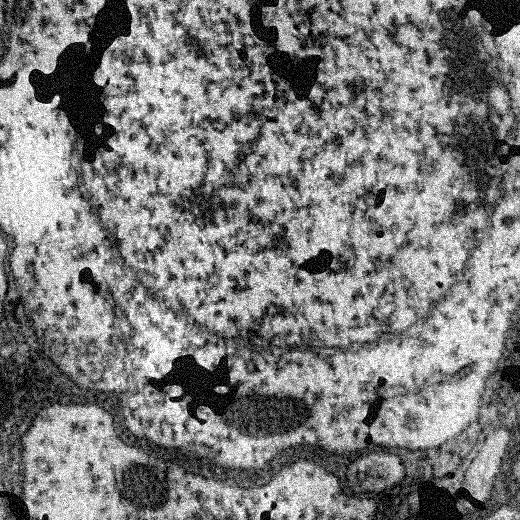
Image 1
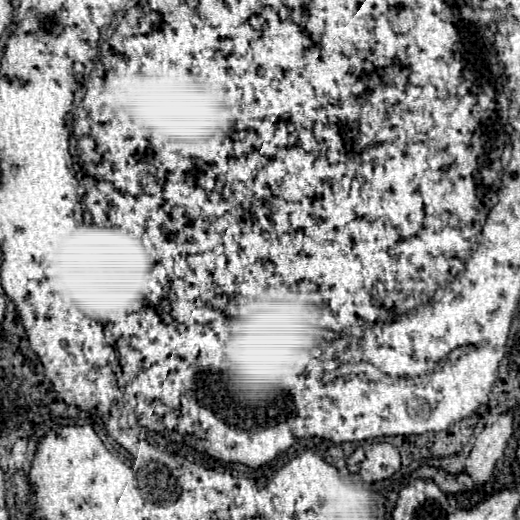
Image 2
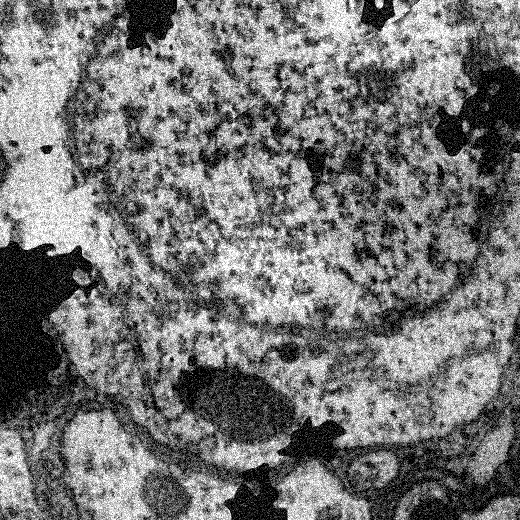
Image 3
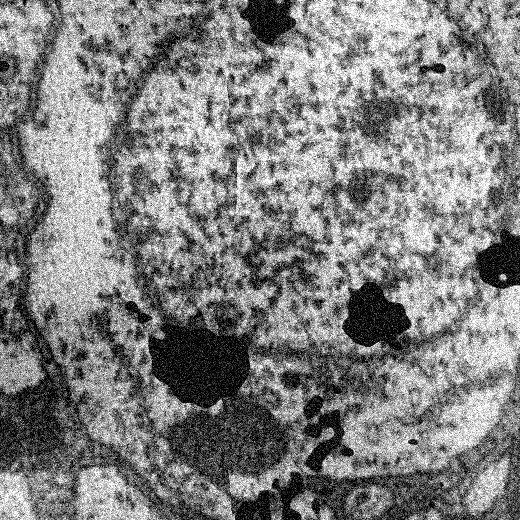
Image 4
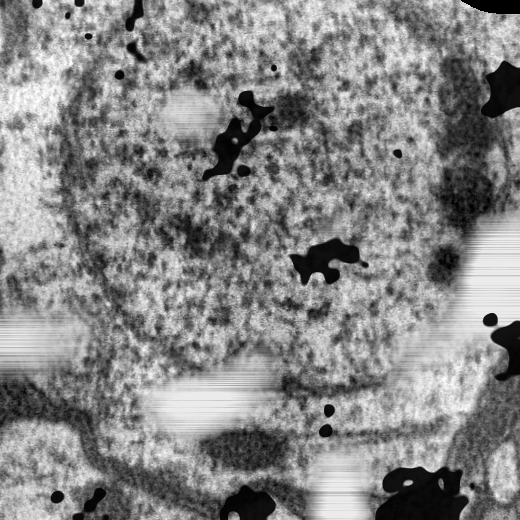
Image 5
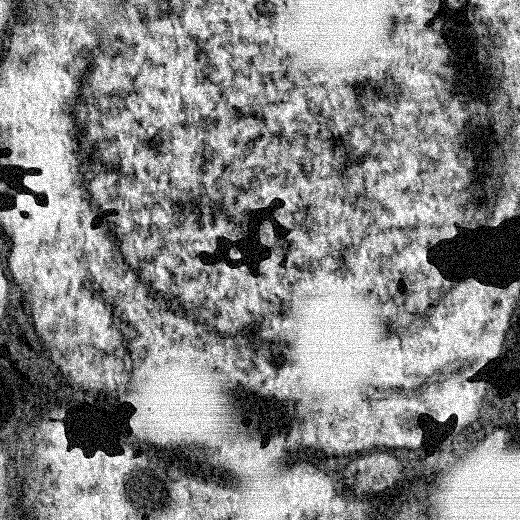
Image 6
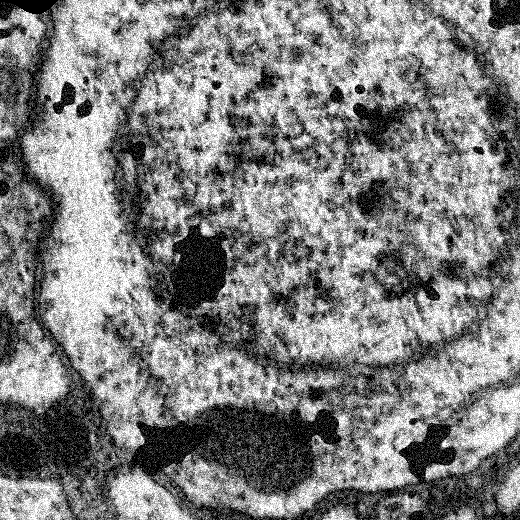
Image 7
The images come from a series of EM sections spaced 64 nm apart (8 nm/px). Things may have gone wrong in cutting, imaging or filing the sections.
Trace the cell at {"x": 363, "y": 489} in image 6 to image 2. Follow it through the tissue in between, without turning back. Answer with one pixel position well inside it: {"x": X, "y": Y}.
{"x": 373, "y": 462}

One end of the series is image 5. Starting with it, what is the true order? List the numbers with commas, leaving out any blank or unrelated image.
5, 1, 6, 2, 3, 4, 7

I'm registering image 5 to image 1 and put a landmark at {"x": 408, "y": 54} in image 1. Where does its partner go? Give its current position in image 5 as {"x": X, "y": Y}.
{"x": 408, "y": 103}

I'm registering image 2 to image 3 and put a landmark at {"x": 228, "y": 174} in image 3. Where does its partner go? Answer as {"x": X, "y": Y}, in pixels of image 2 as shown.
{"x": 209, "y": 195}

